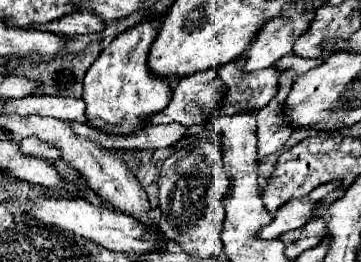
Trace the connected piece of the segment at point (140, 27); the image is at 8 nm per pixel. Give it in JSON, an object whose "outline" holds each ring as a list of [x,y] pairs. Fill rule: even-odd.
{"outline":[[[140,21],[126,29],[114,41],[104,47],[100,57],[92,63],[84,77],[82,99],[86,103],[88,125],[102,133],[126,135],[148,127],[148,117],[160,113],[170,103],[170,87],[166,79],[156,79],[148,73],[146,57],[156,37],[156,23]]]}

